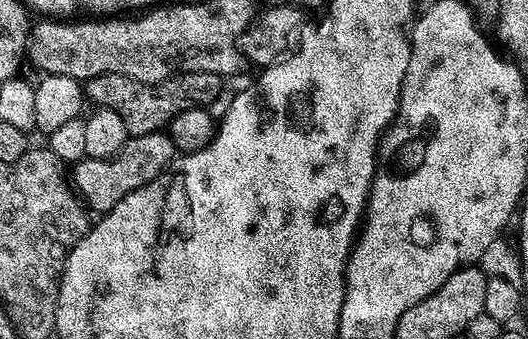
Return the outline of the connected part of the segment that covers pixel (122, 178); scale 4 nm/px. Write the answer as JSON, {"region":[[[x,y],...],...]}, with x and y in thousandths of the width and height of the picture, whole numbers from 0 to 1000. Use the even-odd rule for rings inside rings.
{"region":[[[316,386],[269,395],[242,410],[223,457],[212,460],[205,472],[161,466],[150,475],[134,499],[133,531],[150,587],[176,628],[182,622],[182,631],[195,631],[206,625],[216,608],[223,608],[223,596],[231,596],[231,584],[239,584],[239,572],[277,549],[286,531],[295,531],[305,519],[324,487],[333,457],[333,434],[326,425],[326,410],[318,401]]]}

